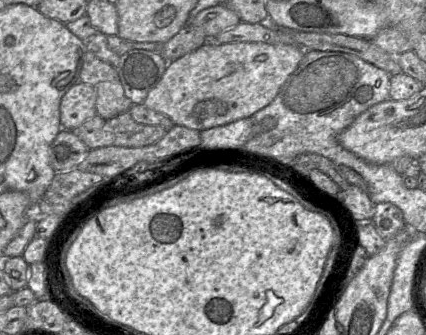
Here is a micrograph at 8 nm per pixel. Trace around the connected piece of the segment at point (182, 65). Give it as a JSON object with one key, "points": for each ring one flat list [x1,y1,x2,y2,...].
{"points":[[206,41,201,47,173,62,168,62,165,72,149,91,142,104,168,116,175,125,198,131,221,126,251,117,271,103,287,78,294,72,305,54,297,44,269,44,262,42,217,43]]}

